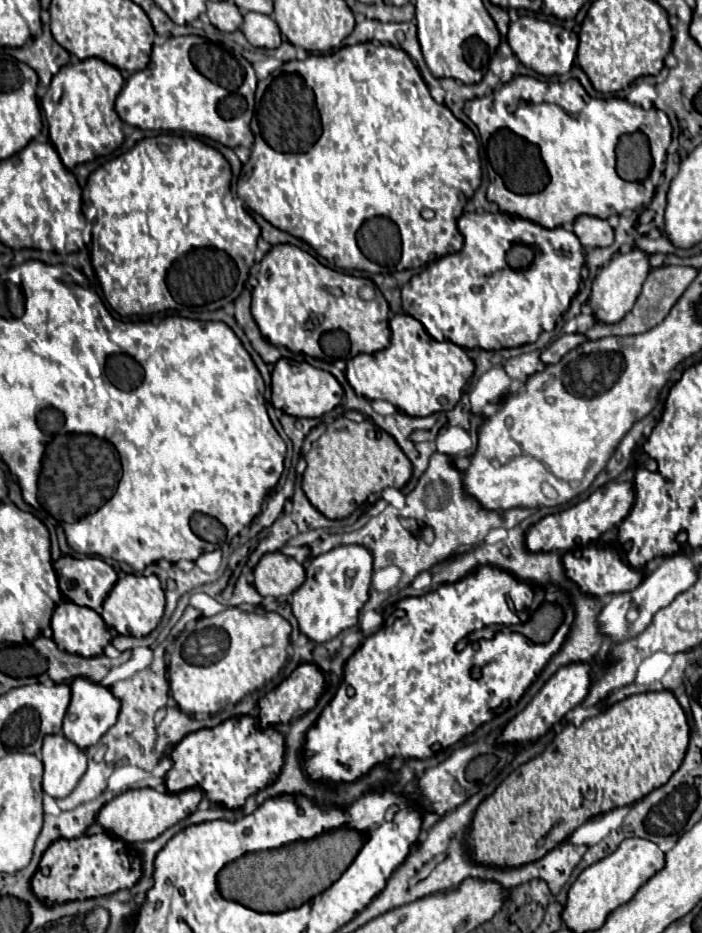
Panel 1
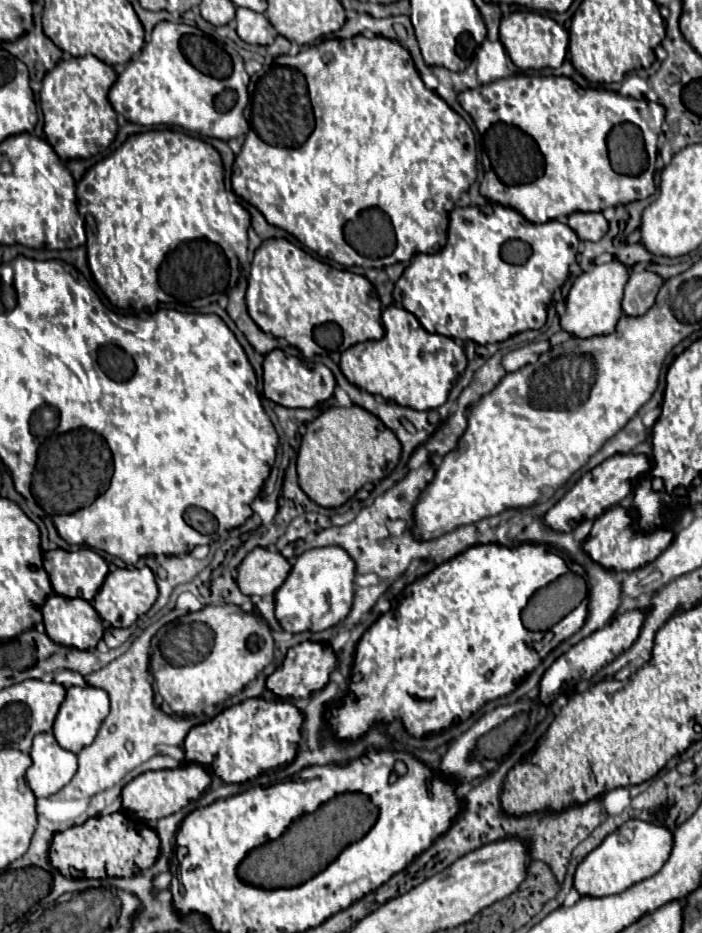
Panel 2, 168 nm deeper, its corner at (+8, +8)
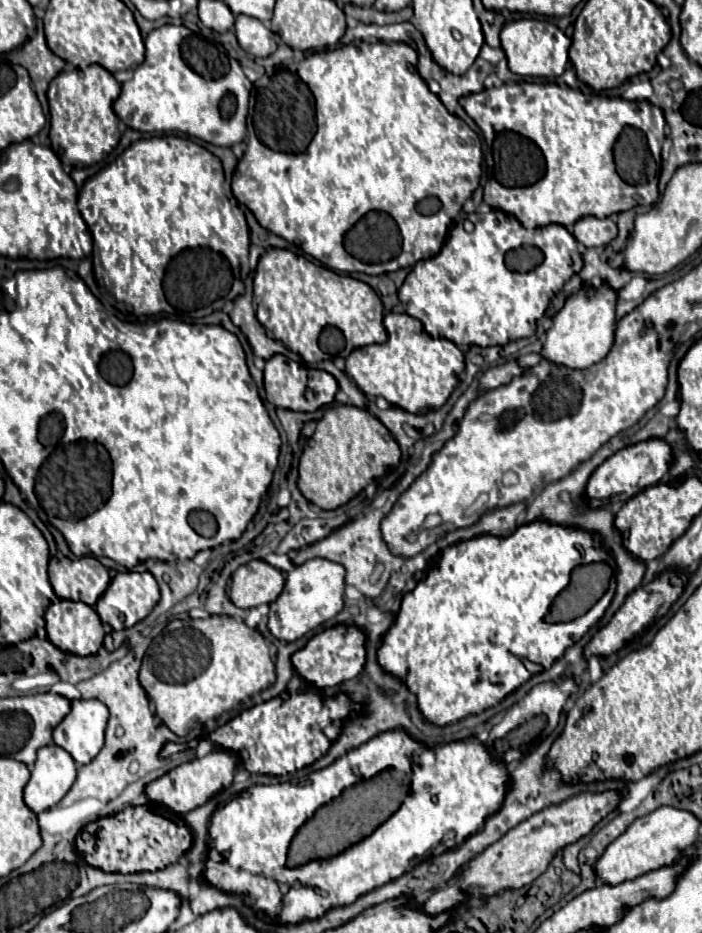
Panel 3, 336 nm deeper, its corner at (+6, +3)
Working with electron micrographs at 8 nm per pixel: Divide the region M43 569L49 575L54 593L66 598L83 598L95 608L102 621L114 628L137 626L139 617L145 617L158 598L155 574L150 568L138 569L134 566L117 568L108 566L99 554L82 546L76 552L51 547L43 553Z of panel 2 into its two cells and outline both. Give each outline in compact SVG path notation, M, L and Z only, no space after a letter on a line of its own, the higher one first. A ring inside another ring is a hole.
M82 546L76 552L51 547L49 551L43 553L43 569L49 575L54 593L66 598L83 598L92 603L105 577L110 572L111 566L108 566L108 563L90 547Z
M134 566L125 568L111 568L105 581L94 596L92 605L107 626L114 628L129 628L137 626L139 617L145 617L158 598L158 586L155 574L150 568L138 569Z

